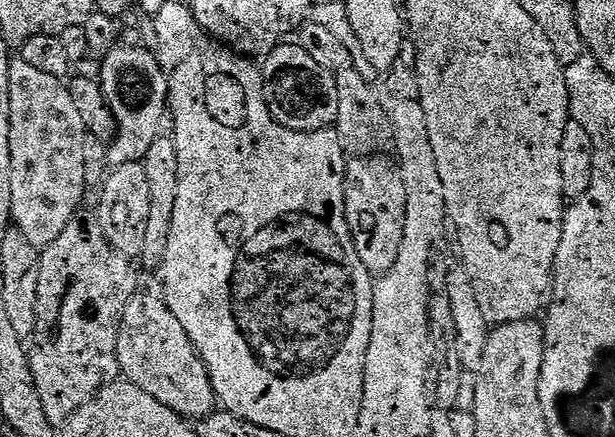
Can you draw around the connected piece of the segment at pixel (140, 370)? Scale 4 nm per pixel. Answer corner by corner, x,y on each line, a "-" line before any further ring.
136,293
123,314
117,357
120,372
126,382
136,383
161,405
173,409
188,421
197,421
216,410
217,398
210,373
181,321
167,308
166,302
155,295

